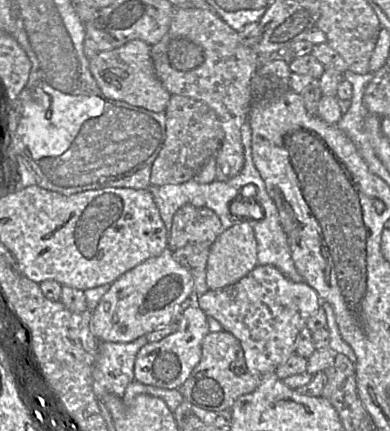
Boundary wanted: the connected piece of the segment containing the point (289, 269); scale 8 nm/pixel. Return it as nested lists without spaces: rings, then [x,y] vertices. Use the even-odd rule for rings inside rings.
[[[257,169],[253,170],[253,180],[254,180],[254,189],[256,192],[256,199],[259,205],[254,202],[253,196],[249,196],[251,202],[247,198],[241,196],[231,196],[230,204],[233,202],[237,202],[239,204],[246,204],[247,207],[251,207],[254,209],[255,215],[259,216],[259,219],[248,220],[248,222],[252,225],[254,230],[255,238],[257,241],[257,262],[258,265],[271,265],[277,268],[285,277],[290,279],[295,283],[302,283],[303,278],[298,273],[294,262],[291,258],[290,247],[288,244],[287,236],[282,229],[282,226],[279,221],[279,215],[277,207],[269,196],[265,183],[261,178]]]

